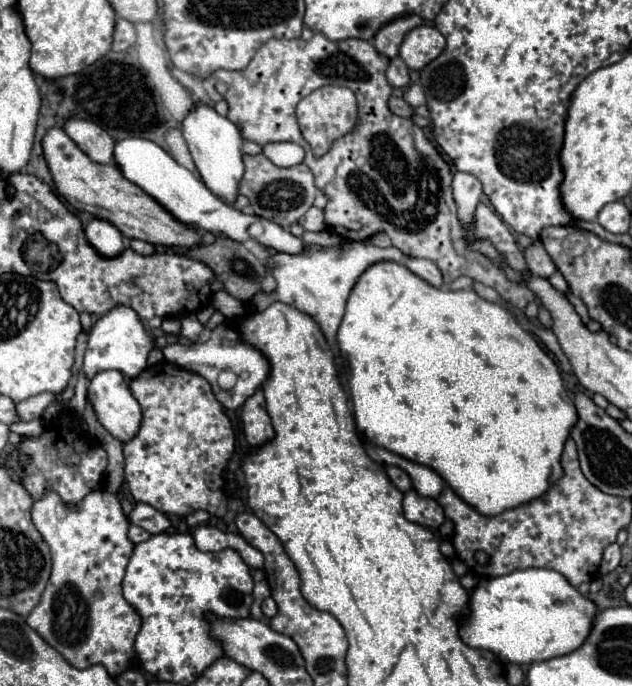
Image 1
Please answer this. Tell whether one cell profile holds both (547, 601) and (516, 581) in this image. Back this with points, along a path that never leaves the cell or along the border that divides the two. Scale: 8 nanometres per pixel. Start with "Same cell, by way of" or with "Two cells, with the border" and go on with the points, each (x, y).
Same cell, by way of (518, 578)

